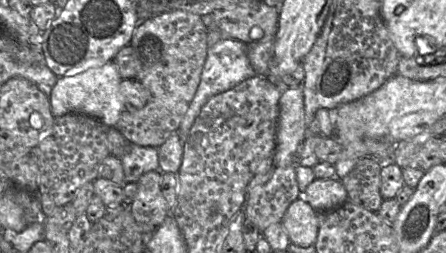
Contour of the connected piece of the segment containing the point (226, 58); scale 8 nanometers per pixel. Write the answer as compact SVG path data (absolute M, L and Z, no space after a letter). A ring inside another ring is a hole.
M223 38L213 46L208 46L207 57L201 72L198 88L178 129L182 145L184 146L190 129L201 112L202 107L211 97L232 89L237 84L254 75L256 75L256 73L249 61L247 45L245 43Z

